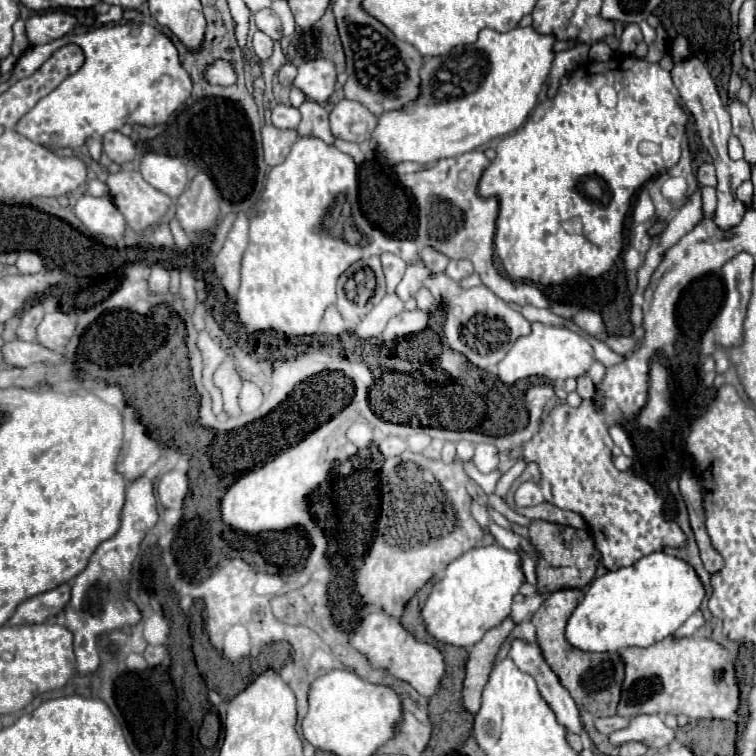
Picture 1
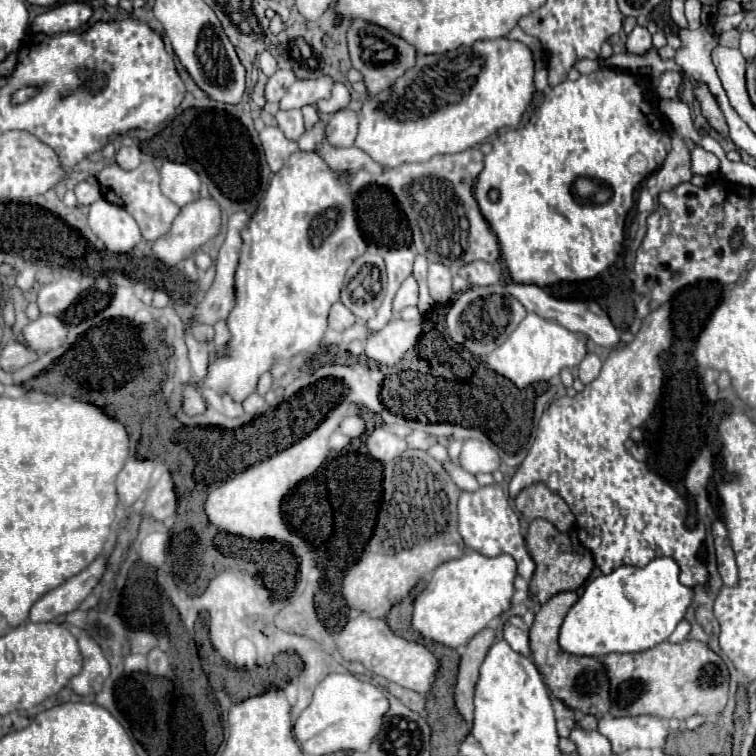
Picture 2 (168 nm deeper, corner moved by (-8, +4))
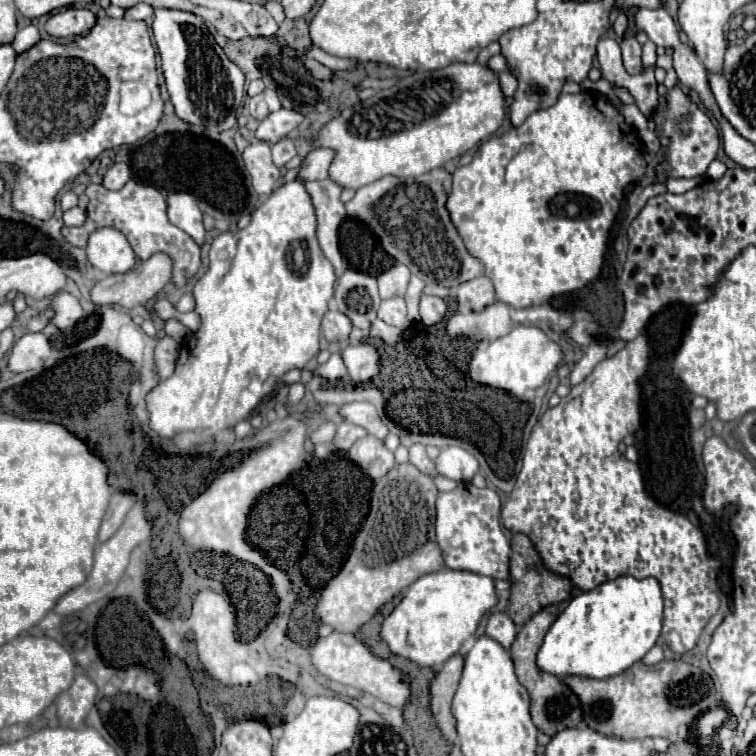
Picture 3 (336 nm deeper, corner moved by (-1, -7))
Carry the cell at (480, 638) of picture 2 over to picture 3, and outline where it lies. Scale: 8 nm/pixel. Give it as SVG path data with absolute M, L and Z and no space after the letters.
M458 653L444 663L444 667L440 669L440 673L436 675L436 679L430 685L434 719L436 719L442 735L450 743L456 743L456 739L458 739L456 719L452 715L452 697L462 679L462 671L464 671L464 655Z

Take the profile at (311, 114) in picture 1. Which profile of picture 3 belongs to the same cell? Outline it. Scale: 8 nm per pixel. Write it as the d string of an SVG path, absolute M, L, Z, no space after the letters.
M332 179L306 181L304 185L306 185L306 189L312 197L312 203L316 207L320 247L322 247L324 255L332 261L336 275L340 277L346 267L346 259L342 257L340 247L338 247L338 227L340 227L342 219L346 217L344 203L340 201L342 187Z

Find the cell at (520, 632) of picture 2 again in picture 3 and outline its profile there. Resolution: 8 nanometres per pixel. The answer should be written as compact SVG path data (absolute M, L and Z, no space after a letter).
M492 613L486 625L486 635L494 641L498 641L506 651L516 639L516 627L514 621L508 617L508 613Z

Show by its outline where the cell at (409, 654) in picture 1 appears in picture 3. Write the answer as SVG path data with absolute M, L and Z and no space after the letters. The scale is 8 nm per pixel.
M330 633L328 637L320 637L316 645L310 649L312 653L312 663L314 667L326 675L332 681L356 687L364 693L370 693L378 697L380 701L394 705L394 707L404 707L410 701L410 683L404 679L404 673L396 669L392 663L376 657L366 643L356 639L352 633Z

